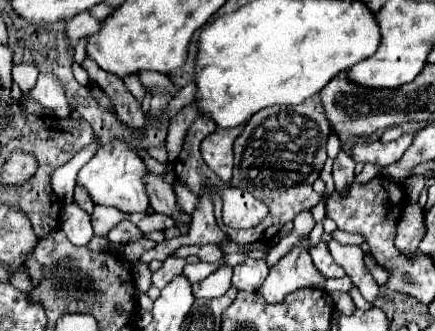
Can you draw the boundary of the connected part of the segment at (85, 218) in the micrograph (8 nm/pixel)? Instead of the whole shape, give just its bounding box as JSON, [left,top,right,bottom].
[60,203,92,245]

